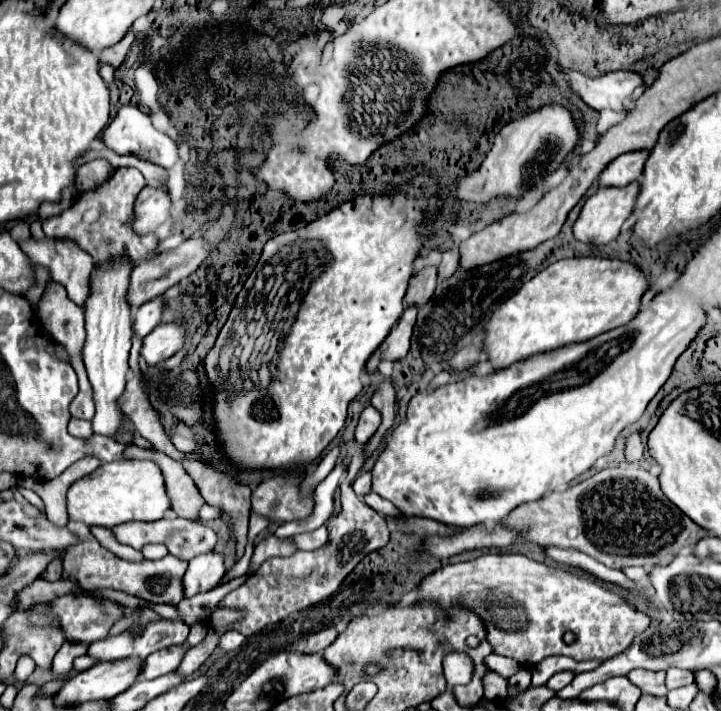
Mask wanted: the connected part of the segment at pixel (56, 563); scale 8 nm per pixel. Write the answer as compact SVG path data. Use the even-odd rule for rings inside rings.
M54 559L48 567L46 567L46 571L42 573L44 575L44 579L48 579L48 581L58 581L60 577L62 577L62 559Z

